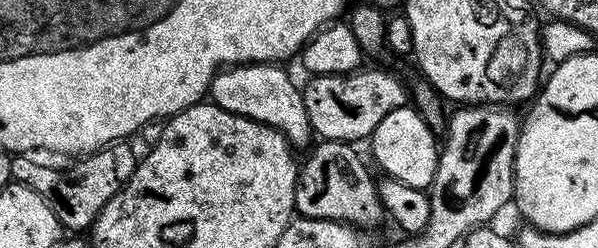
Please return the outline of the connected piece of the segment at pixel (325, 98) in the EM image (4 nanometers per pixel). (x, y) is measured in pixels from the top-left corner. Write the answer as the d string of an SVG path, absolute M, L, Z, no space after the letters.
M357 69L355 71L351 71L350 73L346 73L345 75L313 75L307 81L308 84L303 84L302 90L304 93L304 104L306 105L306 117L310 121L310 125L312 126L313 132L321 140L329 139L330 141L338 141L339 143L350 143L355 144L357 142L356 139L364 139L367 140L374 133L374 129L378 129L378 121L382 121L382 117L386 117L386 113L390 113L395 109L395 107L406 107L409 106L410 103L410 91L406 86L404 87L404 83L399 79L396 75L391 75L388 71L364 71L365 69Z

